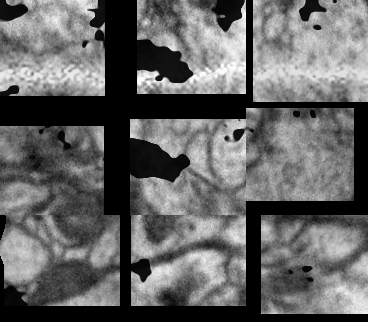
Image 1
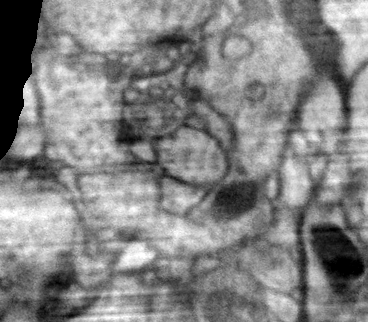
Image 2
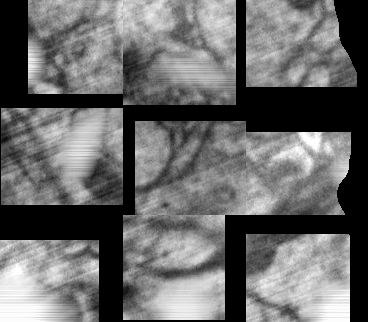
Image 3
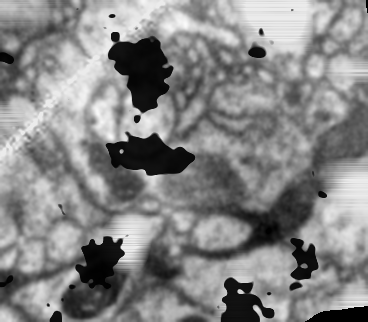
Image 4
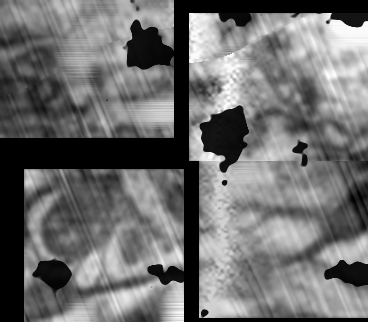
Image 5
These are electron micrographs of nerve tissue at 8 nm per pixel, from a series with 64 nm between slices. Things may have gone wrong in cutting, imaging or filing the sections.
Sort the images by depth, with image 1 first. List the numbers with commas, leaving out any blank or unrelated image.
1, 5, 2, 3, 4

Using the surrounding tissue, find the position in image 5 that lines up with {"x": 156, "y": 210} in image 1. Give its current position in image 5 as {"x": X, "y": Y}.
{"x": 135, "y": 205}

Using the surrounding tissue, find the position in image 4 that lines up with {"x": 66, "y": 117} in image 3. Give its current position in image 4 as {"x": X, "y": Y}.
{"x": 79, "y": 111}

